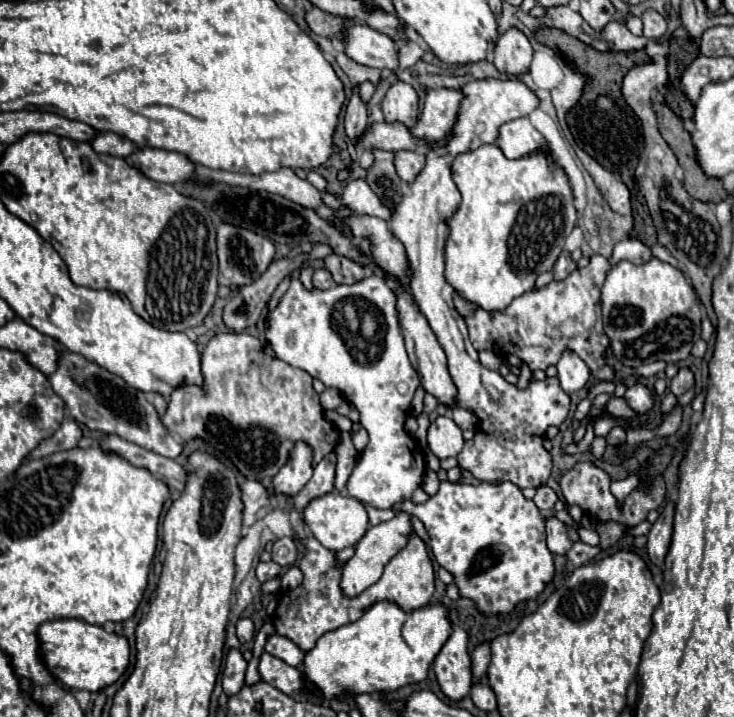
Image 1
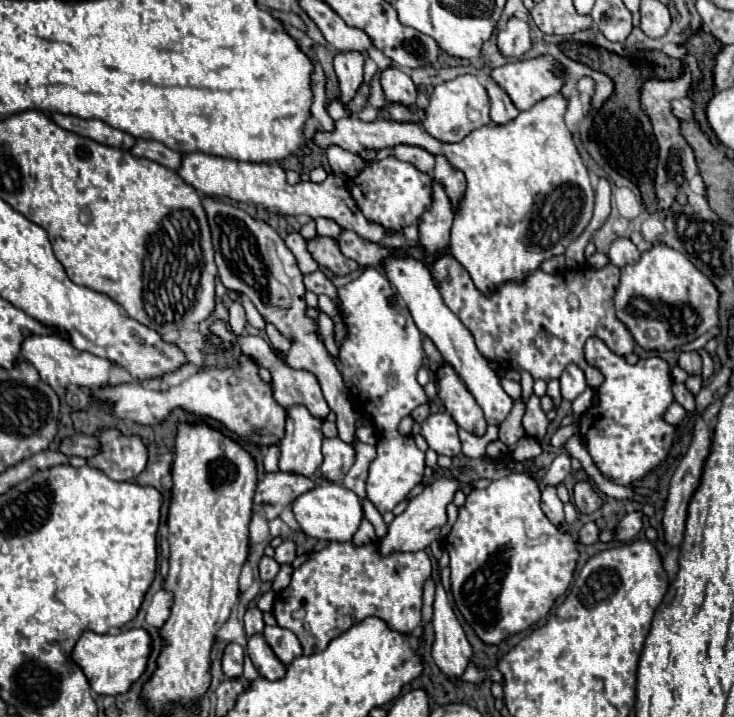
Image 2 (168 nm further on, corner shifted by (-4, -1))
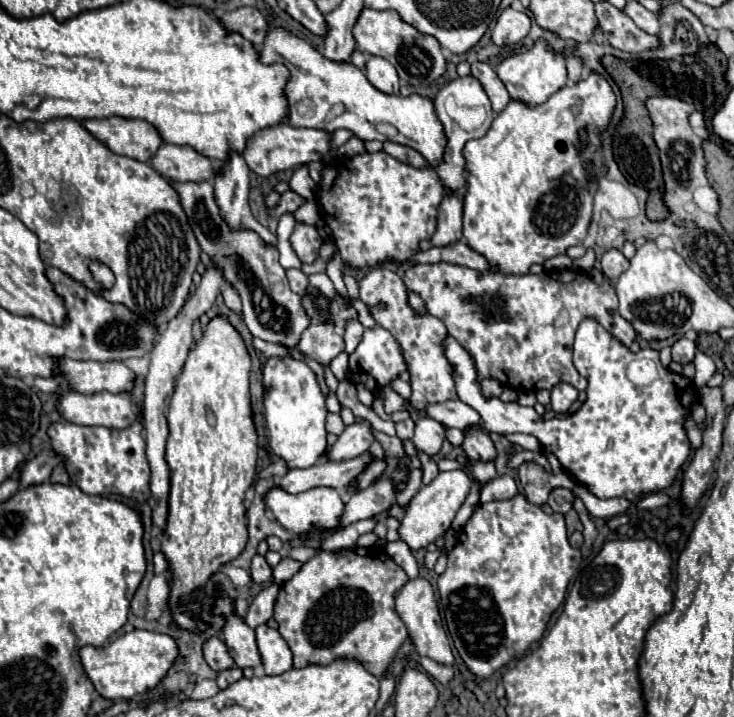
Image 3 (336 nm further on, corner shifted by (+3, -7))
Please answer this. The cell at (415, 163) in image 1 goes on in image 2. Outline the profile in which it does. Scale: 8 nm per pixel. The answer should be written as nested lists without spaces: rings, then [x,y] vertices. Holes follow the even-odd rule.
[[[397,145],[393,147],[393,155],[399,161],[411,163],[415,169],[423,171],[423,173],[431,173],[435,167],[435,157],[431,153],[427,153],[421,147],[413,147],[413,145]]]

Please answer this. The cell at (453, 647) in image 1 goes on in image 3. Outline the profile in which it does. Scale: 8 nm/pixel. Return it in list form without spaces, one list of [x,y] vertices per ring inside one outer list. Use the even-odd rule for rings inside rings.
[[[422,577],[408,579],[408,583],[396,593],[396,613],[404,621],[404,625],[408,629],[408,637],[420,655],[430,657],[444,665],[452,665],[454,655],[450,651],[448,637],[442,629],[442,619],[440,619],[436,597],[434,597],[434,589],[426,579],[422,579]]]

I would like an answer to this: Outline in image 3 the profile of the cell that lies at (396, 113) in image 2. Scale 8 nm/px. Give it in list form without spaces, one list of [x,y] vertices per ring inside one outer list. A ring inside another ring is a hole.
[[[270,25],[268,37],[264,39],[264,45],[258,53],[264,65],[282,63],[290,71],[290,81],[284,87],[284,95],[288,97],[288,125],[322,129],[328,133],[336,129],[348,129],[362,141],[386,141],[388,137],[378,131],[378,125],[392,125],[398,131],[396,141],[422,153],[430,167],[440,165],[440,161],[444,161],[444,127],[436,117],[434,101],[430,97],[422,97],[418,93],[412,93],[408,97],[382,93],[368,81],[364,71],[356,65],[348,61],[328,61],[310,43],[276,25]],[[334,105],[342,105],[344,111],[330,119],[328,115]]]

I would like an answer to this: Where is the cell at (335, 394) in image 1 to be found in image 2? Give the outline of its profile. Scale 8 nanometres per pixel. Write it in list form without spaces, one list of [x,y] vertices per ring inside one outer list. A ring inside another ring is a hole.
[[[205,197],[203,205],[213,233],[215,263],[221,283],[231,291],[243,291],[253,301],[263,319],[273,323],[285,337],[289,337],[291,351],[287,353],[285,363],[293,369],[307,369],[317,377],[325,401],[337,415],[339,439],[343,439],[345,443],[353,443],[357,409],[351,403],[351,395],[341,379],[341,373],[337,371],[325,345],[315,335],[315,321],[305,315],[305,285],[293,253],[287,249],[285,241],[275,233],[275,229],[271,229],[263,221],[249,217],[243,209],[215,201],[211,197]]]

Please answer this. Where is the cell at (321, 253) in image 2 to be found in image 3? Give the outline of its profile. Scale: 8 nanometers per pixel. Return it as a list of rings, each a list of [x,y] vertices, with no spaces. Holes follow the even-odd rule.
[[[296,223],[290,241],[302,263],[312,263],[318,257],[316,251],[320,249],[322,239],[320,239],[316,227],[306,225],[306,223]]]

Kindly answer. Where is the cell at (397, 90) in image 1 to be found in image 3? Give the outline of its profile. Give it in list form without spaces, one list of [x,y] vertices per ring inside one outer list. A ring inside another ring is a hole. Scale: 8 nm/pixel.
[[[368,57],[366,61],[366,77],[368,81],[372,81],[372,85],[376,85],[376,89],[384,91],[384,93],[398,93],[400,85],[398,85],[398,73],[394,69],[394,65],[390,61],[386,61],[384,57]]]

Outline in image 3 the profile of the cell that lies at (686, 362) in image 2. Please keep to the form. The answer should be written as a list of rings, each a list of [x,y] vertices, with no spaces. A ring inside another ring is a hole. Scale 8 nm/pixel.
[[[680,337],[672,345],[672,359],[678,361],[678,363],[682,363],[682,365],[688,363],[688,361],[692,361],[694,353],[696,353],[696,345],[694,345],[694,341],[690,341],[686,337]]]

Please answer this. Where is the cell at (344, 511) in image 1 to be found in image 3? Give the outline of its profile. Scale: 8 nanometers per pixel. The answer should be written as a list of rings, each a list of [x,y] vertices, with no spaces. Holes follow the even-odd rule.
[[[272,487],[266,497],[264,497],[264,503],[266,507],[274,513],[276,521],[296,533],[296,535],[302,535],[302,533],[308,533],[310,529],[328,529],[328,531],[334,531],[338,527],[338,519],[344,511],[344,503],[340,499],[340,495],[336,493],[336,489],[332,487],[316,487],[316,489],[308,489],[304,493],[298,493],[298,495],[292,495],[280,487]]]

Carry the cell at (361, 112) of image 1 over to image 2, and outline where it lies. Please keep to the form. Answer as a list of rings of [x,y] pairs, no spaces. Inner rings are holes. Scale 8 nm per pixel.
[[[355,51],[335,55],[333,65],[339,77],[341,101],[345,107],[347,103],[351,103],[351,99],[355,99],[355,91],[359,89],[359,83],[363,83],[363,61],[365,61],[365,55]]]

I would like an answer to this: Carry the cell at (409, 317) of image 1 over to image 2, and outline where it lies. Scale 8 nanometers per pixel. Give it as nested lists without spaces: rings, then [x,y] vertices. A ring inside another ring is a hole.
[[[443,363],[443,371],[439,371],[439,375],[431,375],[431,379],[437,385],[439,401],[457,421],[457,425],[469,433],[483,435],[487,427],[483,411],[467,391],[465,383],[459,379],[457,371],[449,363]]]

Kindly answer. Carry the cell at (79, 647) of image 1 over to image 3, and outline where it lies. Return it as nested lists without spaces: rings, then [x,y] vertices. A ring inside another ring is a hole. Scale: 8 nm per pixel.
[[[138,629],[120,635],[108,647],[80,649],[80,659],[86,675],[94,683],[96,691],[110,701],[132,699],[136,695],[148,693],[166,677],[176,657],[178,657],[178,645],[170,635],[154,633],[154,631],[138,631]]]

